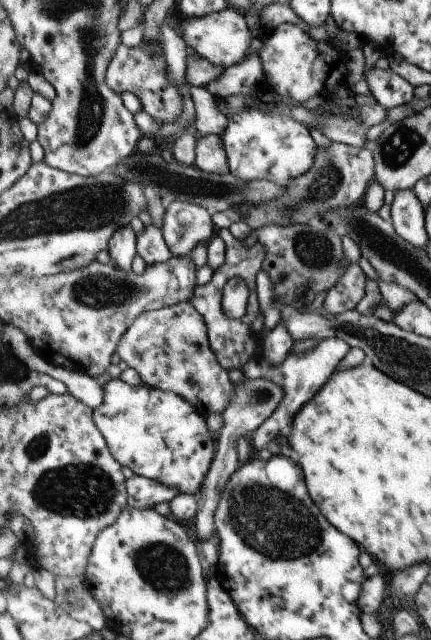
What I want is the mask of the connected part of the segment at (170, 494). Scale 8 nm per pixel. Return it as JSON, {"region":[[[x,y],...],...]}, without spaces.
{"region":[[[137,474],[126,485],[130,494],[129,506],[134,509],[155,509],[157,504],[170,502],[181,493],[179,489],[167,486],[160,480]]]}

